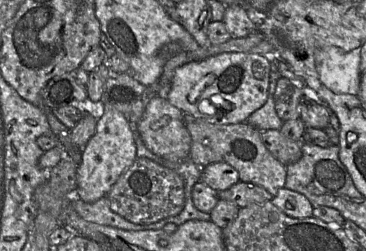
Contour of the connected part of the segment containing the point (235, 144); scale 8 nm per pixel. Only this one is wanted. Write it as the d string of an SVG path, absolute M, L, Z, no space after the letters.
M183 115L184 125L191 137L190 158L204 168L214 163L226 163L239 173L240 181L265 188L273 196L285 187L287 169L267 149L261 131L247 122L238 124L210 123L190 115Z

